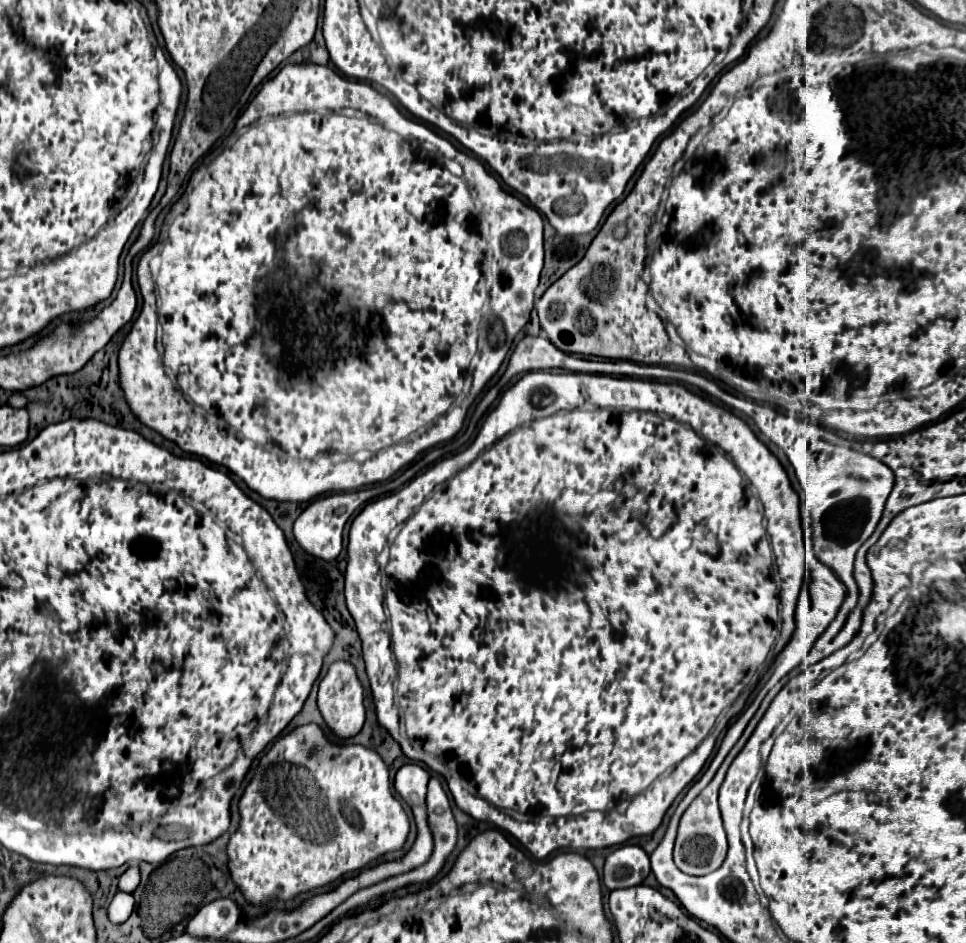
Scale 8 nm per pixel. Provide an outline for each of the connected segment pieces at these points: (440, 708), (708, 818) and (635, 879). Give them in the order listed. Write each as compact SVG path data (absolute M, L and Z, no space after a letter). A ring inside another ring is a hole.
M551 371L526 373L518 383L514 383L508 391L504 391L498 405L488 413L486 421L482 423L482 433L478 435L476 443L472 443L466 451L462 451L454 457L442 459L440 463L436 463L426 473L412 479L410 485L406 485L404 489L400 489L396 493L390 493L386 497L380 497L376 501L370 501L356 515L356 519L352 521L348 537L350 537L350 541L348 541L348 567L346 567L346 573L344 573L344 577L346 577L344 595L346 595L348 611L352 613L352 617L356 621L358 635L362 639L362 655L364 655L364 661L366 661L366 673L368 673L368 679L370 679L372 695L374 695L378 723L382 727L386 727L394 740L402 745L402 751L404 751L406 757L416 759L417 762L426 763L426 766L430 767L432 771L444 775L444 779L448 783L448 789L450 789L458 809L462 809L464 813L468 813L476 821L488 821L488 823L512 833L526 847L528 854L522 850L520 851L531 861L532 868L534 863L550 860L562 852L612 847L612 845L620 845L620 843L628 841L630 837L650 835L658 829L666 809L672 805L672 801L678 797L678 793L695 779L696 775L700 773L700 769L704 767L708 757L710 757L718 739L713 733L722 732L728 726L729 721L744 710L752 688L755 688L754 681L759 681L761 673L756 671L758 665L764 663L768 651L770 653L767 659L771 660L790 641L794 629L796 629L794 611L796 611L800 587L802 587L804 573L806 573L804 527L802 527L802 519L800 519L800 497L792 489L792 485L788 481L788 475L782 469L780 461L768 451L768 447L762 441L758 441L758 437L752 433L752 429L740 417L736 417L734 413L728 413L728 409L722 409L722 407L710 403L708 399L702 399L700 395L694 395L692 391L684 389L684 385L678 385L678 383L658 383L656 380L626 379L626 377L613 377L606 374L551 373ZM570 405L604 405L604 407L598 407L598 409L572 409L570 411ZM506 809L518 811L518 813L528 815L528 817L548 815L548 817L554 817L554 819L528 819L528 821L526 819L516 819Z
M720 769L714 779L704 787L704 791L690 803L690 807L684 811L680 825L678 825L678 835L676 835L676 845L674 845L674 863L680 871L688 875L704 875L712 873L718 869L726 857L726 833L722 827L720 811L718 811L718 789L724 781L724 769Z
M622 845L606 857L604 863L604 885L612 889L640 885L650 873L650 859L638 845Z

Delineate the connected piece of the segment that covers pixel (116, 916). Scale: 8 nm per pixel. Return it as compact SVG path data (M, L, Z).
M118 891L118 893L114 895L110 907L108 907L108 919L110 919L112 923L120 925L120 923L124 923L124 921L130 917L132 909L134 909L134 897L132 897L130 893Z

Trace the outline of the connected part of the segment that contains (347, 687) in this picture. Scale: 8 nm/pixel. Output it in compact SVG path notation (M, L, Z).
M334 661L326 675L320 681L318 689L318 709L328 723L328 727L338 735L338 737L354 737L362 725L364 725L364 693L362 693L362 683L356 675L356 669L350 661Z

